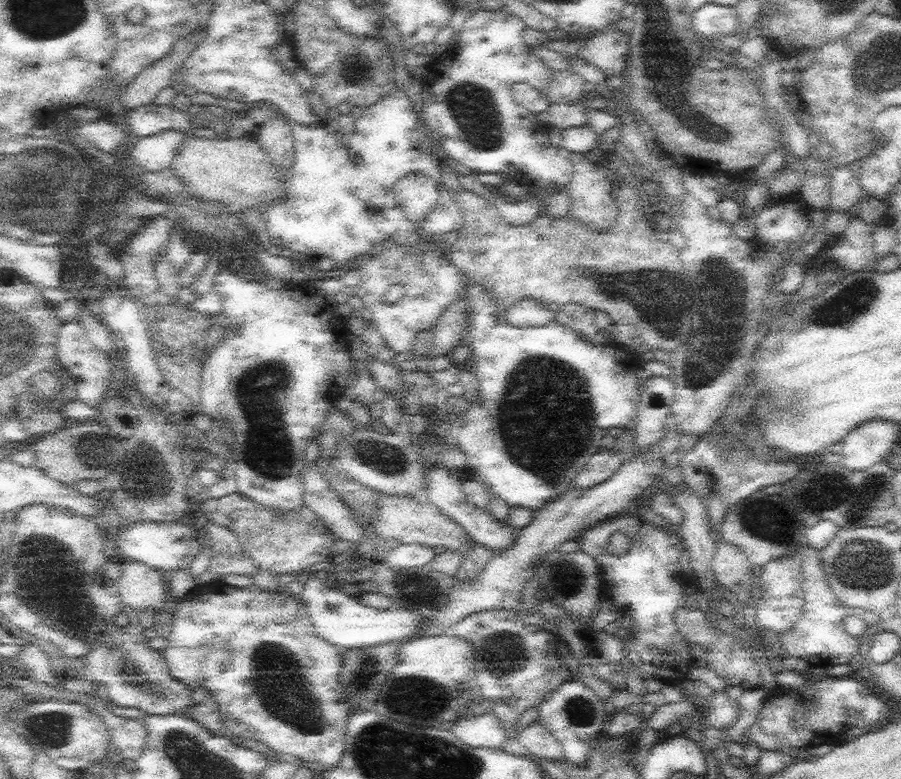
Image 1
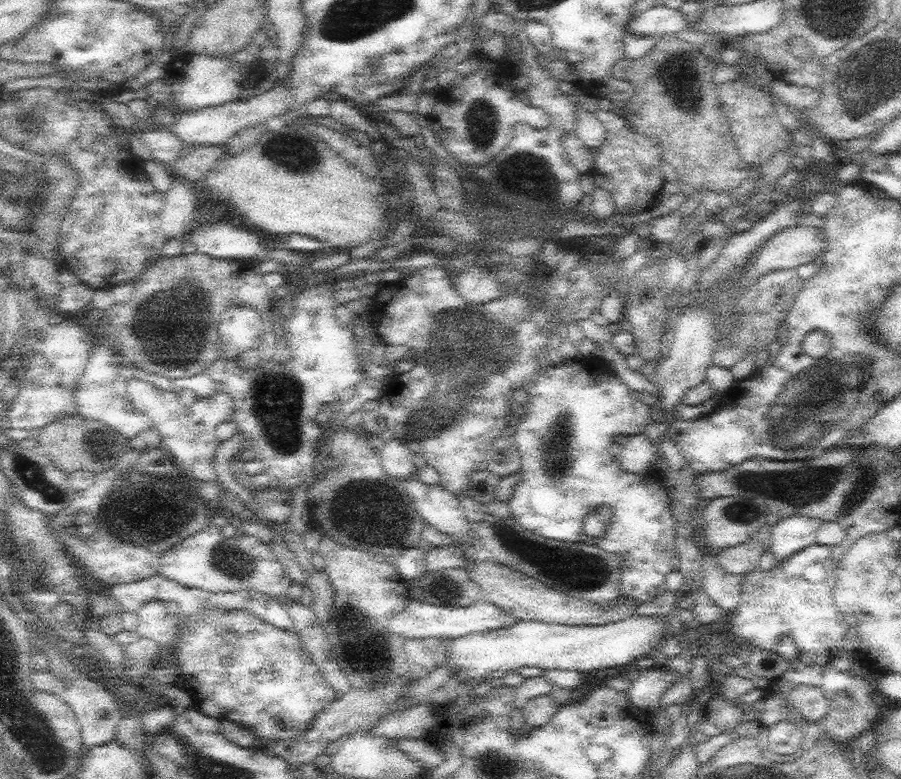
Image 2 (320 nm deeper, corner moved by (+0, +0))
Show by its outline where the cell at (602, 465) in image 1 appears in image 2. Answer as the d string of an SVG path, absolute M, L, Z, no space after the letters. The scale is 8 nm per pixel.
M643 433L632 435L616 454L625 474L645 474L657 458L657 448Z

